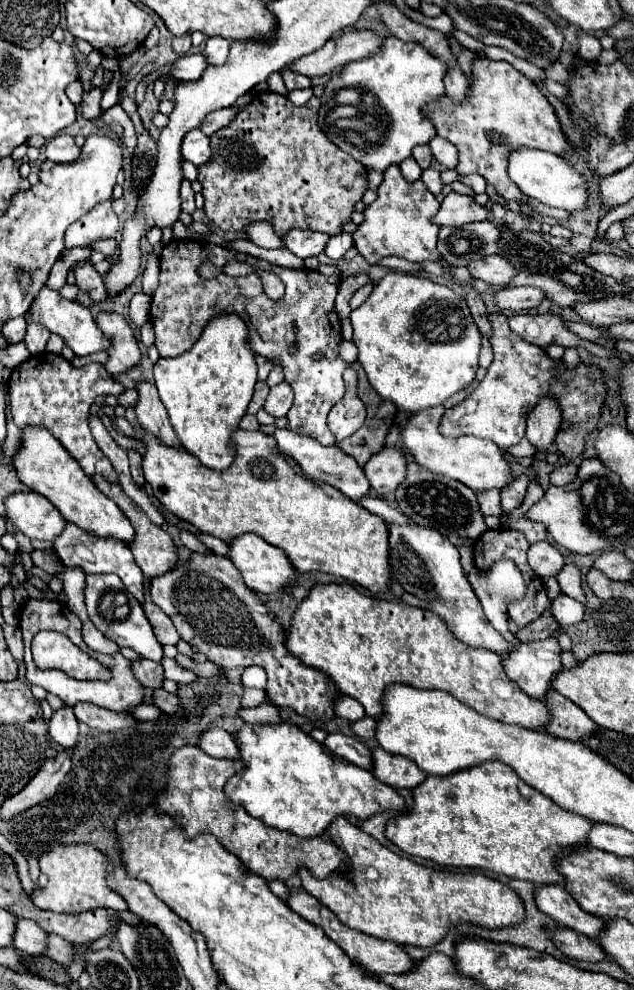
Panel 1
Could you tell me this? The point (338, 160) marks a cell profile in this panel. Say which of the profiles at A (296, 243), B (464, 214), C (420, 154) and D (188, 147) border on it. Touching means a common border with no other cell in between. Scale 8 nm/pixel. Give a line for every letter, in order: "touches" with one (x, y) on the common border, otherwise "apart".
A: touches (307, 229)
B: apart
C: apart
D: touches (210, 152)

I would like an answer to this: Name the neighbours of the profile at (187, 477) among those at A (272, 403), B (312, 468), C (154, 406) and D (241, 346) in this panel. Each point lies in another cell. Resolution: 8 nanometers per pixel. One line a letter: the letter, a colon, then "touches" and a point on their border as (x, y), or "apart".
A: apart
B: touches (308, 476)
C: touches (161, 441)
D: touches (208, 466)

